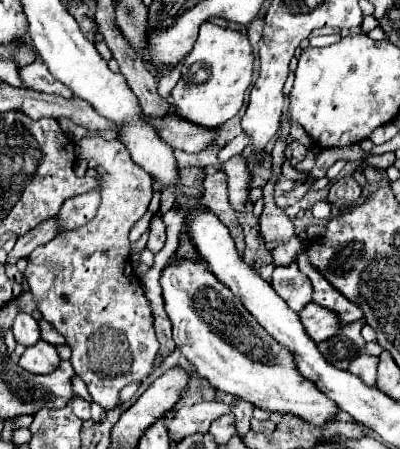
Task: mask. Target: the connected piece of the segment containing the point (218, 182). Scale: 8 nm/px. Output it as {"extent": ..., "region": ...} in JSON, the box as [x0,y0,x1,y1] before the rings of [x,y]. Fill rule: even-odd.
{"extent":[201,170,245,254],"region":[[[218,170],[213,175],[205,176],[203,180],[203,187],[205,194],[201,198],[201,204],[207,206],[209,210],[213,210],[221,222],[227,224],[227,228],[231,230],[233,234],[233,240],[237,244],[237,250],[239,254],[243,254],[243,248],[245,248],[245,242],[243,242],[243,230],[235,218],[235,210],[229,202],[229,194],[227,194],[227,174],[222,170]]]}

